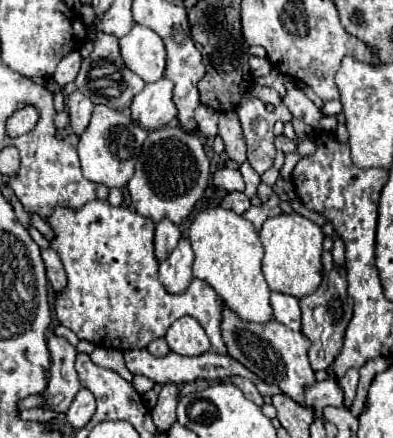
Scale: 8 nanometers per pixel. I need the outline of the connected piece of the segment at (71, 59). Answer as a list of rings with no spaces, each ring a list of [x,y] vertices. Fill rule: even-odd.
[[[80,49],[70,51],[70,53],[58,63],[58,67],[56,67],[52,79],[54,79],[60,87],[64,87],[66,83],[74,81],[76,75],[78,75],[78,69],[80,69],[80,61],[82,61],[82,57],[80,57]]]

